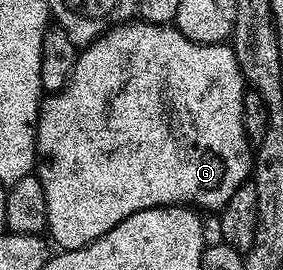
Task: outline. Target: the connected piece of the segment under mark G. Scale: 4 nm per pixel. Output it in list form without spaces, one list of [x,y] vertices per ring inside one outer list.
[[[128,21],[120,23],[119,26],[106,31],[99,39],[86,44],[77,57],[73,77],[69,77],[69,81],[61,90],[48,94],[39,104],[39,120],[35,130],[35,158],[41,189],[45,189],[45,205],[49,208],[47,231],[50,242],[54,246],[56,243],[56,248],[65,251],[81,249],[97,237],[109,233],[109,229],[125,221],[125,217],[141,213],[141,209],[194,205],[204,212],[218,212],[229,201],[229,197],[237,193],[239,186],[248,182],[253,175],[253,145],[248,141],[243,128],[244,90],[243,74],[237,65],[237,57],[232,47],[227,43],[189,41],[189,37],[185,37],[174,25]]]

